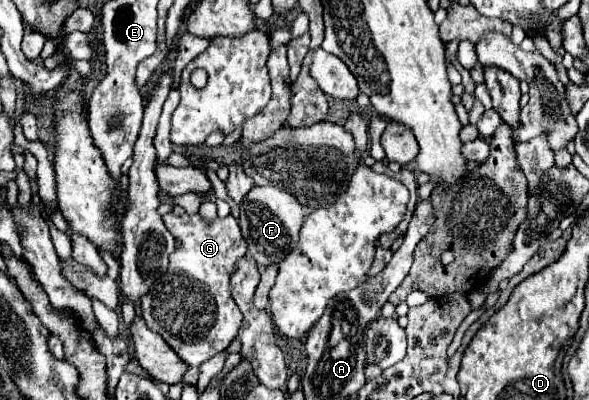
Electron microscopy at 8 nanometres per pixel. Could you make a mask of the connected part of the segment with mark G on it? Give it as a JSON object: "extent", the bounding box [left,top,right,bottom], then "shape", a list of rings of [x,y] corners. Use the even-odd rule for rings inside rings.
{"extent":[141,214,247,366],"shape":[[[167,214],[163,216],[163,222],[181,244],[181,248],[171,254],[167,272],[163,272],[163,276],[159,276],[159,280],[155,280],[155,284],[151,286],[151,292],[143,296],[141,314],[147,326],[157,332],[187,366],[201,366],[205,360],[223,352],[235,340],[241,326],[241,312],[231,298],[229,278],[237,268],[237,260],[245,256],[247,244],[241,236],[237,220],[231,214],[227,218],[215,218],[215,224],[207,224],[199,214]]]}

